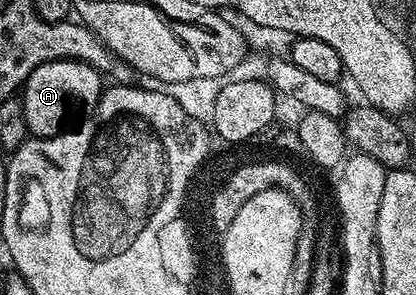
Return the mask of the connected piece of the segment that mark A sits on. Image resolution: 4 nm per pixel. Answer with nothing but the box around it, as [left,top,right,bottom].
[23,59,102,139]

